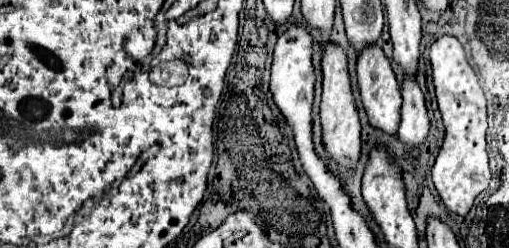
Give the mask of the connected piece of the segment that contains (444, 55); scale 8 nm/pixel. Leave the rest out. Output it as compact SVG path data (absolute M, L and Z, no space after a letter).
M454 35L438 37L430 47L432 77L436 87L438 109L446 125L444 145L432 167L432 181L450 213L468 215L474 199L488 187L492 173L486 155L486 95L478 83L474 69L466 59L462 43Z

